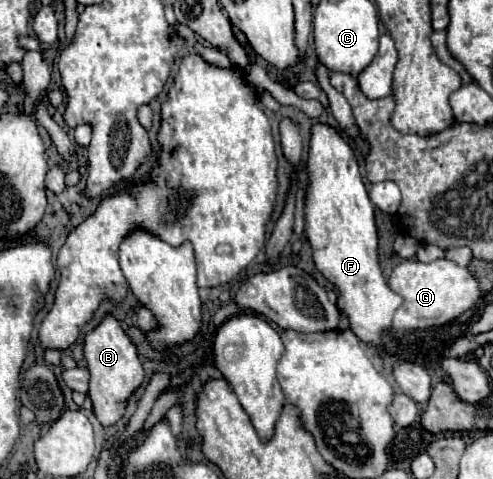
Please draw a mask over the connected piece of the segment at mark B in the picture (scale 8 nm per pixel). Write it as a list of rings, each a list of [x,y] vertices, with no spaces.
[[[105,315],[103,321],[91,333],[85,335],[83,355],[91,375],[89,397],[93,401],[93,411],[103,425],[113,425],[123,417],[127,397],[143,383],[145,377],[137,349],[123,331],[123,327],[119,325],[119,321],[113,315]]]

